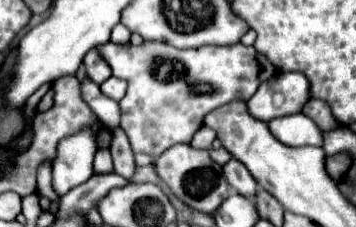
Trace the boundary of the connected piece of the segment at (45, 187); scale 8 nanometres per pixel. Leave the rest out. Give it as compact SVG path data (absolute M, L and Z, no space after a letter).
M42 164L38 170L38 194L46 196L50 202L56 202L60 196L52 188L52 168L50 164Z

